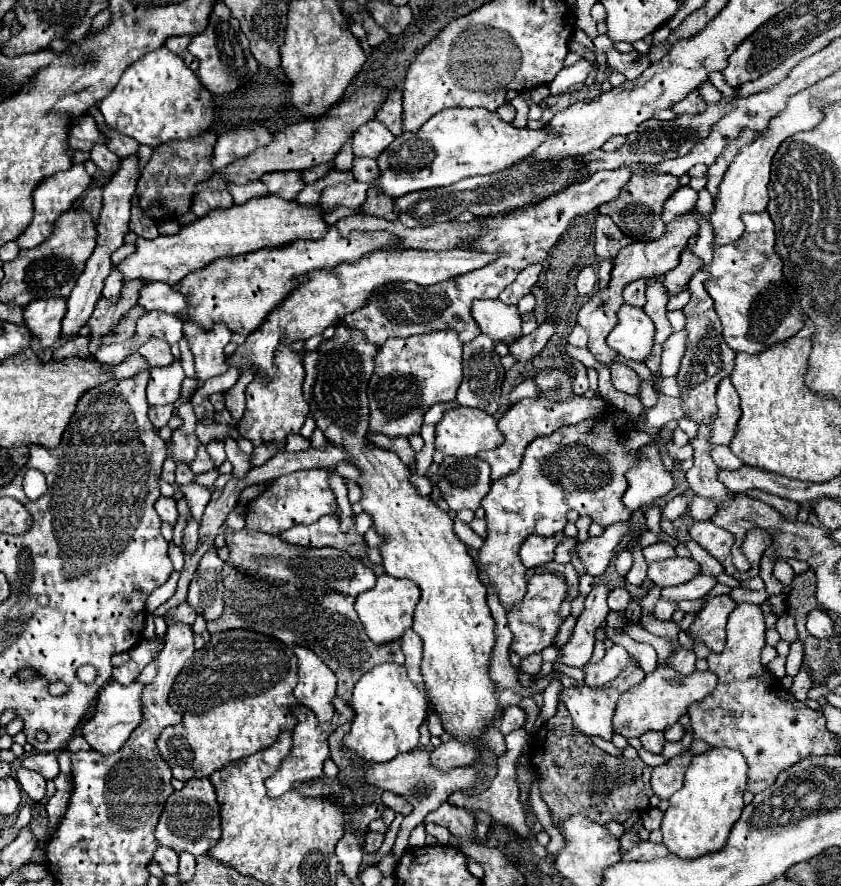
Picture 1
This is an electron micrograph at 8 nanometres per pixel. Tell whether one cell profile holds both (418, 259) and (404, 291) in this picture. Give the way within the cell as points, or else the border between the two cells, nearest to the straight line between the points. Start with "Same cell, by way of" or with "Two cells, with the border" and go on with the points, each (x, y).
Two cells, with the border (354, 312), (366, 306), (369, 298), (385, 284), (412, 282), (419, 286), (432, 286), (472, 272)

